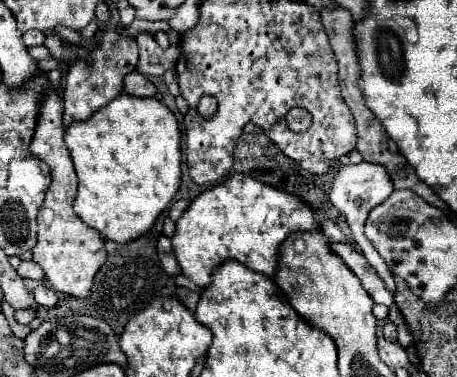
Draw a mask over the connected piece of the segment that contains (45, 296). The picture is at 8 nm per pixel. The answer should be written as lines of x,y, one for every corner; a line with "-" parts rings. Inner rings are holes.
43,284
33,292
33,296
35,296
37,304
41,304
43,308
53,308
57,304
57,300
59,300
57,294
49,286
43,286

